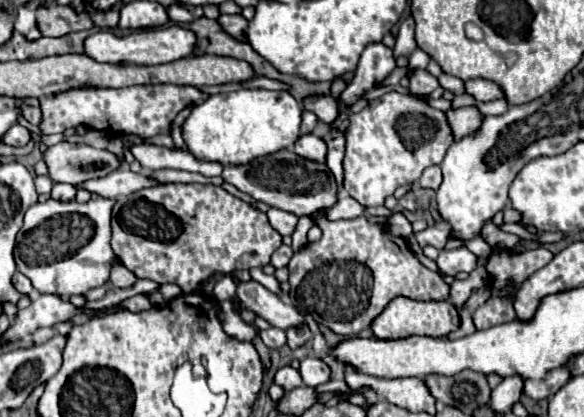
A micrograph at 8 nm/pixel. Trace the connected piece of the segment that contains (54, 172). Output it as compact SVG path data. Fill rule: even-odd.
M66 140L50 146L44 160L54 182L66 182L72 186L88 178L106 176L106 172L120 166L120 160L108 150L98 150L86 144L70 144Z

